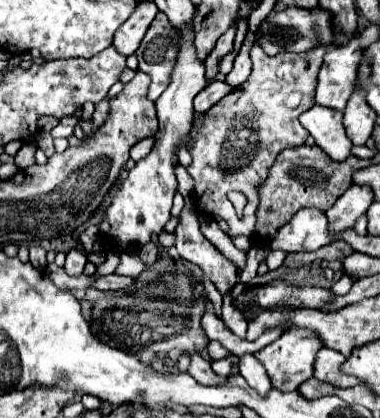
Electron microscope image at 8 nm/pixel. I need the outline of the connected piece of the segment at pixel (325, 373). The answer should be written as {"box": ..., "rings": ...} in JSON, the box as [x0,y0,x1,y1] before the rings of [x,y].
{"box":[314,347,358,387],"rings":[[[322,347],[318,351],[318,359],[314,365],[314,377],[326,383],[332,383],[336,387],[354,387],[358,385],[358,379],[354,379],[352,375],[344,375],[338,371],[338,367],[346,361],[346,357],[338,355],[338,351]]]}

